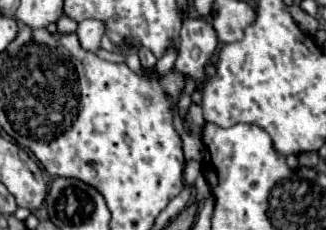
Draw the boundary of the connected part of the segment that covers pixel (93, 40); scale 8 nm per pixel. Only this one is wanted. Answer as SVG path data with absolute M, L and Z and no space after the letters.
M97 19L81 21L79 29L77 29L81 47L87 49L87 51L97 51L99 43L101 43L101 37L103 37L103 31L105 31L105 25L101 21L97 21Z

